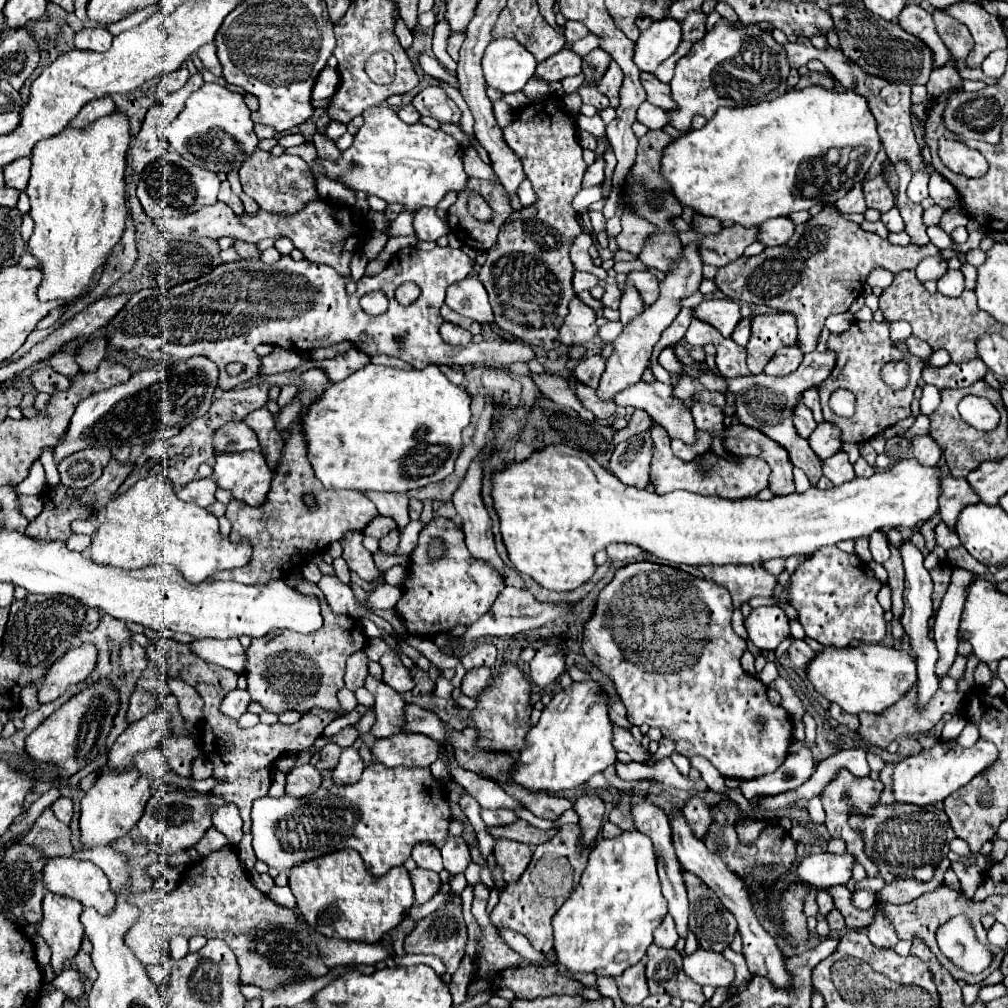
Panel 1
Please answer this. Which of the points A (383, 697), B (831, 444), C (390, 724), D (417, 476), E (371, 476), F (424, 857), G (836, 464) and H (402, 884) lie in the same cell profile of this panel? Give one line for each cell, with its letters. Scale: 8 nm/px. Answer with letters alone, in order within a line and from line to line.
A C
B
D E
F
G
H

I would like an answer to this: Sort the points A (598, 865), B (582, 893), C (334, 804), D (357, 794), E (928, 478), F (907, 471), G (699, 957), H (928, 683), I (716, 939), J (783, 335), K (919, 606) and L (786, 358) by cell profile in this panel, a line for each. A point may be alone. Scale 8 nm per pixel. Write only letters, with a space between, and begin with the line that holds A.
A B
C D
E F
G
H K
I
J
L

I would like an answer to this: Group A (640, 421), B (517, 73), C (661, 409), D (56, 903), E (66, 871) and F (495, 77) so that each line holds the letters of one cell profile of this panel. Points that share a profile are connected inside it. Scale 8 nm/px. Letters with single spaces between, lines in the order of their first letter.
A
B F
C
D
E

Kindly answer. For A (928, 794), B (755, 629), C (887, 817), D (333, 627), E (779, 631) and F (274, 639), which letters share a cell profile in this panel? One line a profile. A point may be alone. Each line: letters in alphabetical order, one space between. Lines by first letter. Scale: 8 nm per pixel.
A
B E
C
D F

